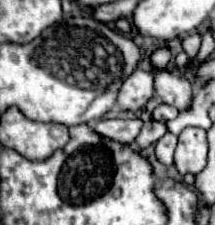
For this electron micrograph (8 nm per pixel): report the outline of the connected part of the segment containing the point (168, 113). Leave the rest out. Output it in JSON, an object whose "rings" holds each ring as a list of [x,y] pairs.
{"rings":[[[161,103],[161,105],[157,105],[155,107],[155,111],[151,113],[151,117],[155,119],[155,121],[171,121],[173,117],[177,117],[179,115],[179,111],[175,109],[175,107],[171,107],[171,105],[165,105],[165,103]]]}

